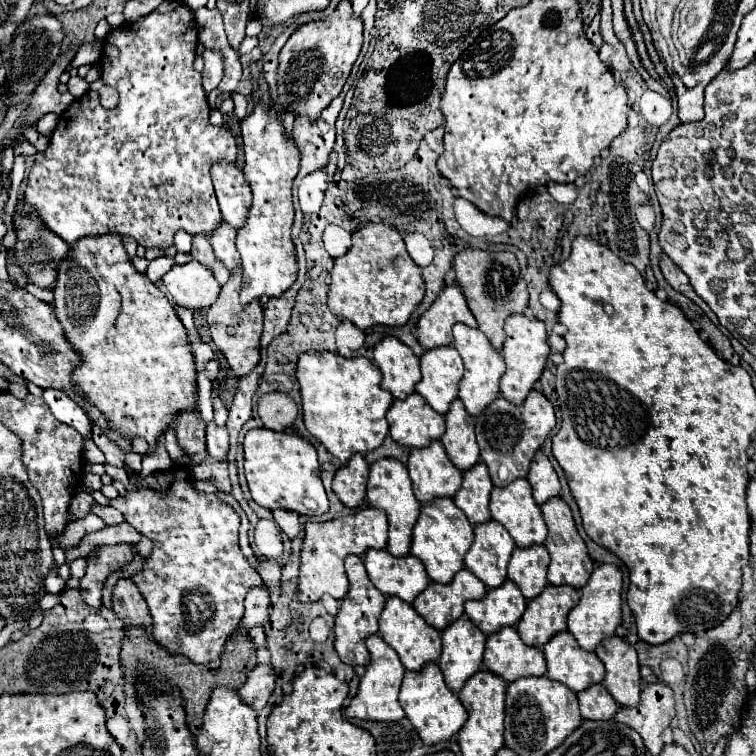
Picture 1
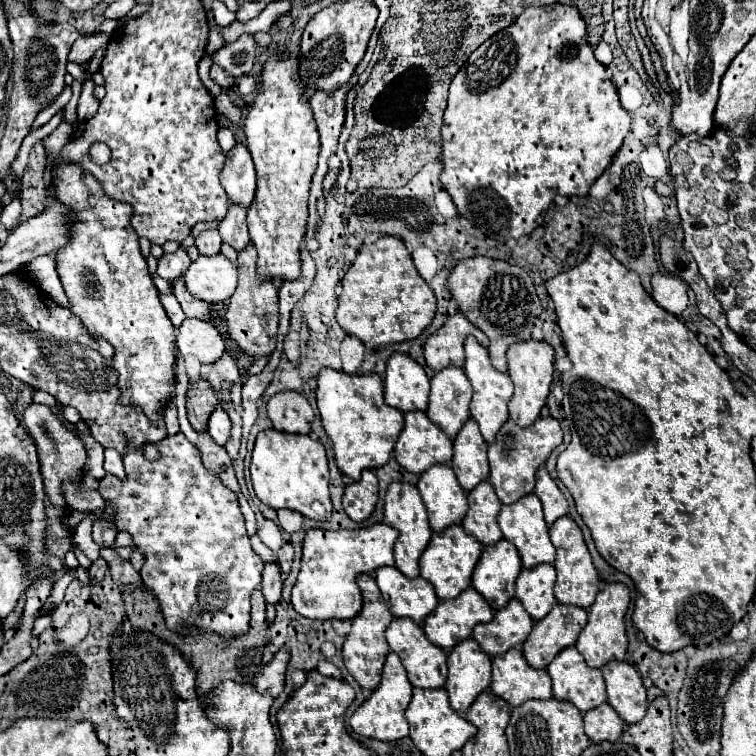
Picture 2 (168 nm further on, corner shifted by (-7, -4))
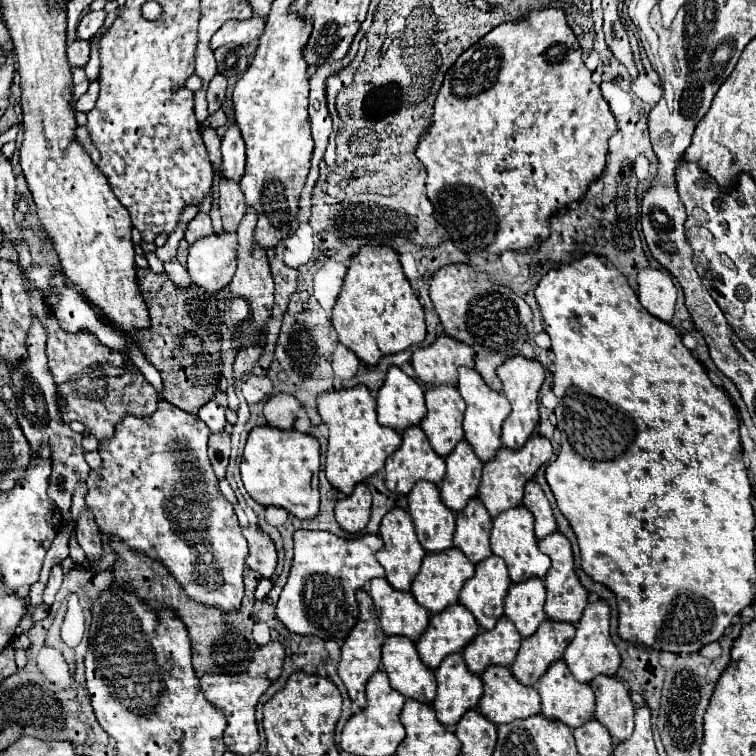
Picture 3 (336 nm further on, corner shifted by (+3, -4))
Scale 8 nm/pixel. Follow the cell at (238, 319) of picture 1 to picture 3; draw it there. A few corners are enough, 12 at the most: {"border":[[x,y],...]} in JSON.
{"border":[[245,211],[237,235],[233,297],[251,307],[263,329],[273,307],[267,251],[253,243],[257,215]]}

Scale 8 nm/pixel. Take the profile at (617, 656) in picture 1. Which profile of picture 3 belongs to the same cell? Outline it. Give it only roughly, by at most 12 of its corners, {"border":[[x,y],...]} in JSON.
{"border":[[617,677],[591,681],[595,719],[619,743],[633,733],[633,703]]}

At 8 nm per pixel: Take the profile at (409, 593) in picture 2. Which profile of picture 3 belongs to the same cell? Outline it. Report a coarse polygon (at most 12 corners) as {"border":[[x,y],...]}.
{"border":[[373,579],[369,595],[385,635],[419,639],[429,625],[411,593]]}

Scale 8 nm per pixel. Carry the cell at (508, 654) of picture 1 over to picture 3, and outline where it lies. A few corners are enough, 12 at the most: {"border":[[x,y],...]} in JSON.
{"border":[[509,667],[481,675],[479,711],[495,725],[541,713],[539,693]]}

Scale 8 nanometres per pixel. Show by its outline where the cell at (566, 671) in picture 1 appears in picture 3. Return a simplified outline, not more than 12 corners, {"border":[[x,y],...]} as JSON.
{"border":[[563,661],[539,679],[541,715],[569,729],[593,717],[591,687]]}

